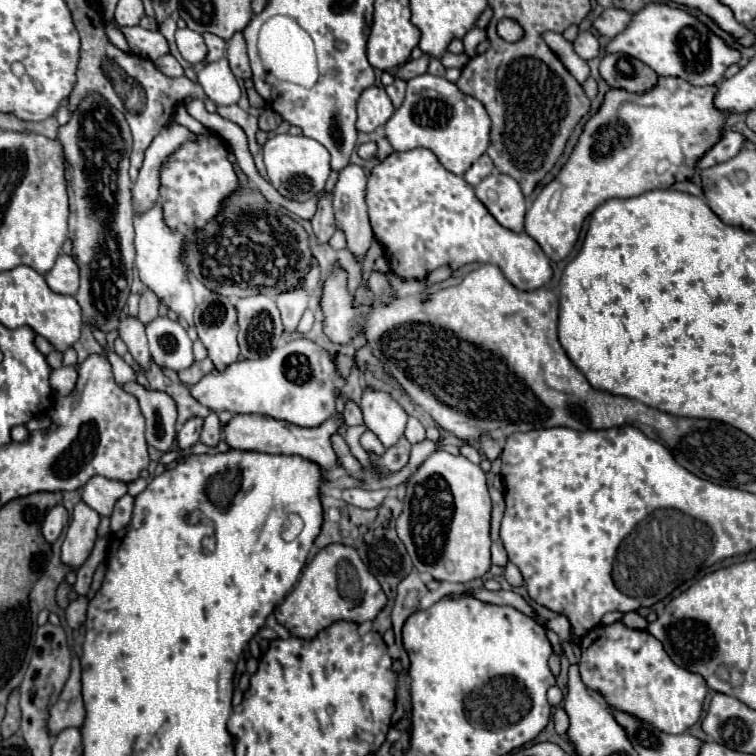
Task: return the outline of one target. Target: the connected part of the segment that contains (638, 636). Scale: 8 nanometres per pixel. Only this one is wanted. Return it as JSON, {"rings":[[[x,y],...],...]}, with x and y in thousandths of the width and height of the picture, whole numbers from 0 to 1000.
{"rings":[[[821,824],[811,827],[792,827],[782,832],[769,845],[769,874],[766,874],[769,898],[779,911],[792,911],[813,938],[829,938],[829,943],[840,943],[840,948],[866,959],[872,967],[880,970],[906,970],[914,959],[919,959],[927,951],[930,927],[935,919],[935,906],[927,893],[909,890],[906,885],[898,885],[880,864],[877,853],[866,848],[856,835],[832,832]]]}

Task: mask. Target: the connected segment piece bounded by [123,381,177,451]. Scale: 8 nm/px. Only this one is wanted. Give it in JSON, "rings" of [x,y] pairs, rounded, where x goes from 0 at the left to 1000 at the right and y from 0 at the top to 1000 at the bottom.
{"rings":[[[168,504],[163,509],[163,515],[184,528],[187,544],[194,554],[192,578],[194,578],[197,591],[205,591],[210,597],[221,597],[234,575],[234,567],[231,567],[234,541],[231,541],[229,528],[221,520],[192,515],[179,504]]]}

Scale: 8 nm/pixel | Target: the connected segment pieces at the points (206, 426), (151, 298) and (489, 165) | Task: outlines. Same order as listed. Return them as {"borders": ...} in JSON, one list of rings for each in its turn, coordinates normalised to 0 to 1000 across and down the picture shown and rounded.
{"borders":[[[[279,546],[271,560],[269,560],[269,570],[266,570],[266,586],[284,591],[292,581],[292,565],[290,565],[290,554],[287,546]]],[[[194,382],[194,385],[187,390],[181,422],[184,422],[189,430],[200,427],[200,425],[208,419],[208,409],[210,409],[210,398],[205,398],[205,390]]],[[[636,205],[626,218],[623,218],[623,224],[612,231],[615,234],[615,239],[620,242],[620,245],[631,245],[631,242],[636,242],[644,231],[649,231],[652,229],[652,213],[647,210],[647,205]]]]}

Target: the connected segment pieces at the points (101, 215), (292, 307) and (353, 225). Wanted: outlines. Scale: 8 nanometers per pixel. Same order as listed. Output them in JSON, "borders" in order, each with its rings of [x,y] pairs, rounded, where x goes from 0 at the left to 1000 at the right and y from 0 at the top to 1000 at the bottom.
{"borders":[[[[118,123],[102,144],[94,149],[89,165],[75,171],[75,184],[83,194],[86,239],[91,258],[91,316],[97,319],[94,340],[107,358],[107,380],[102,385],[102,401],[115,427],[123,427],[136,440],[157,435],[157,425],[171,393],[171,377],[176,369],[176,271],[173,271],[173,237],[171,237],[171,205],[176,197],[176,181],[160,147],[147,142],[131,123]]],[[[414,348],[414,356],[406,364],[406,372],[401,374],[398,382],[390,382],[385,388],[372,388],[366,393],[366,406],[372,411],[372,425],[374,425],[377,440],[388,440],[393,435],[393,427],[396,427],[401,411],[406,409],[406,401],[414,393],[417,380],[422,377],[422,369],[425,369],[422,353],[419,353],[419,348]]],[[[459,218],[448,229],[448,239],[440,253],[440,279],[446,300],[456,306],[459,327],[472,337],[475,345],[483,343],[483,335],[488,332],[493,316],[483,255],[485,231],[475,218]]]]}

